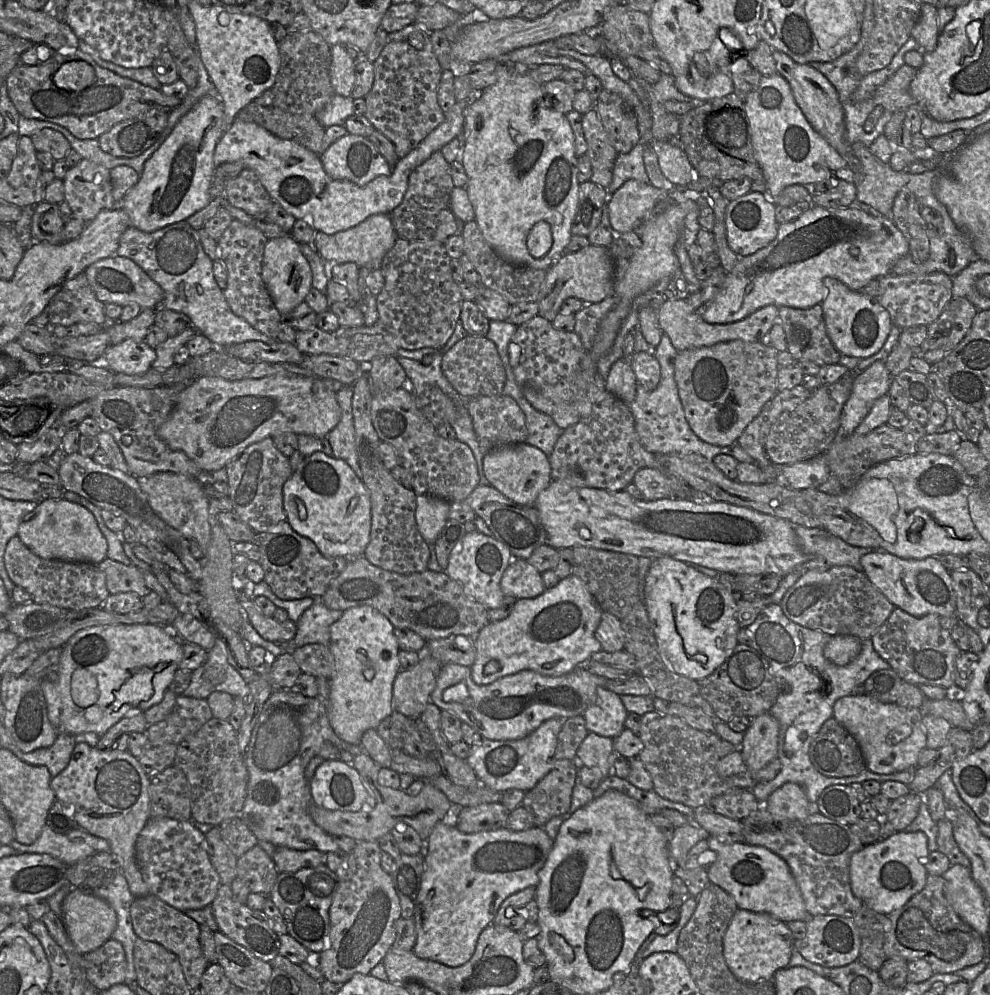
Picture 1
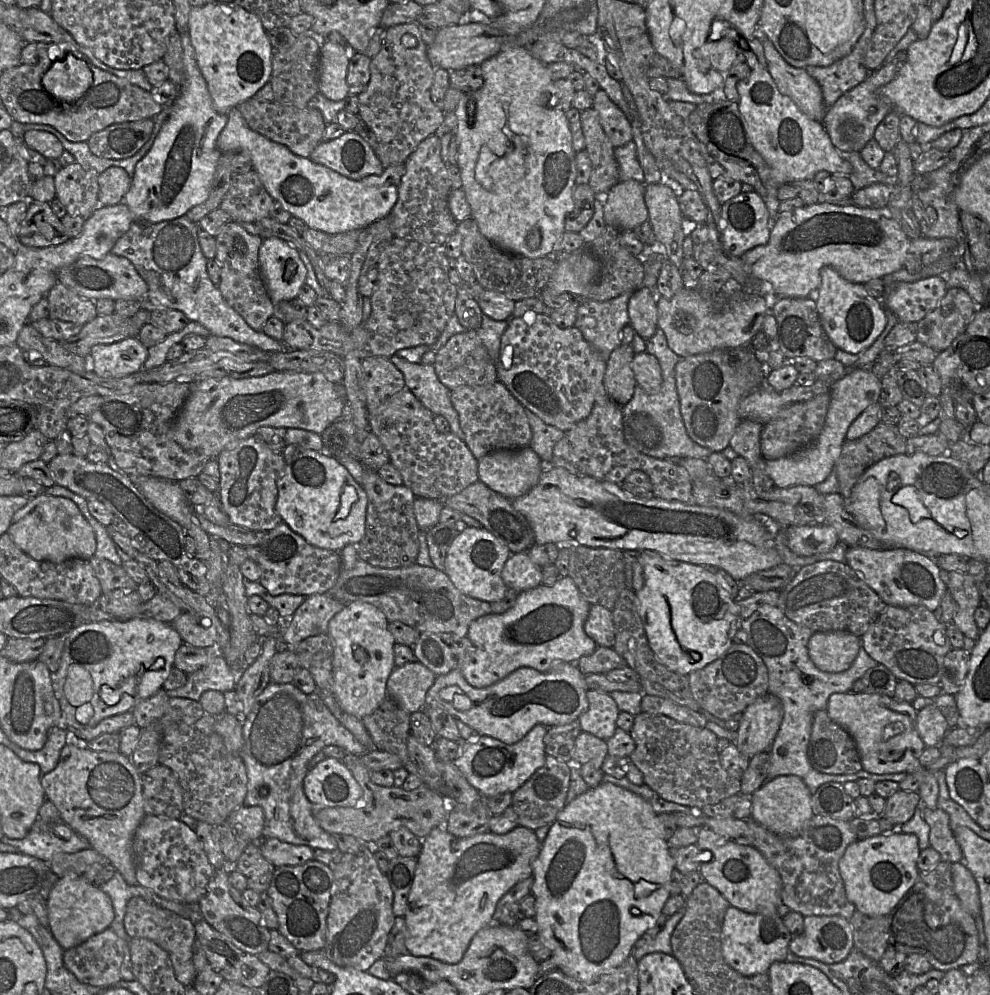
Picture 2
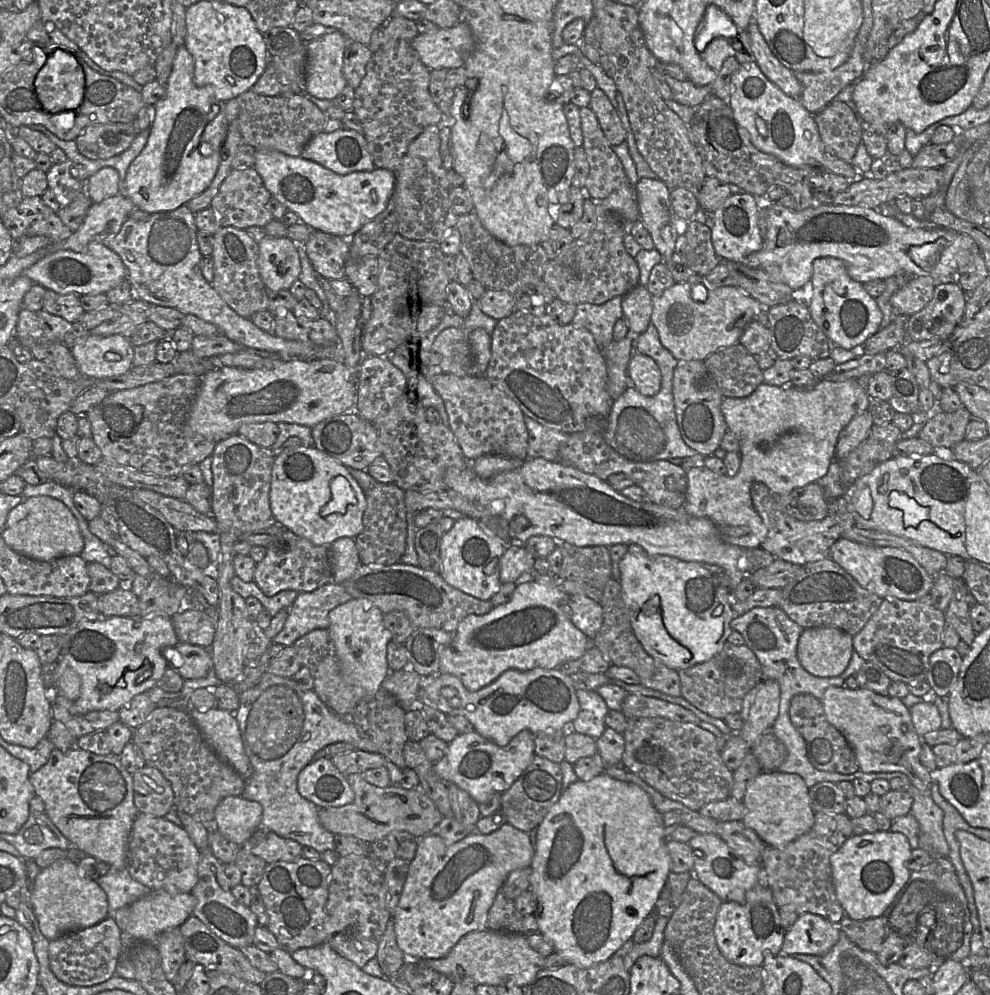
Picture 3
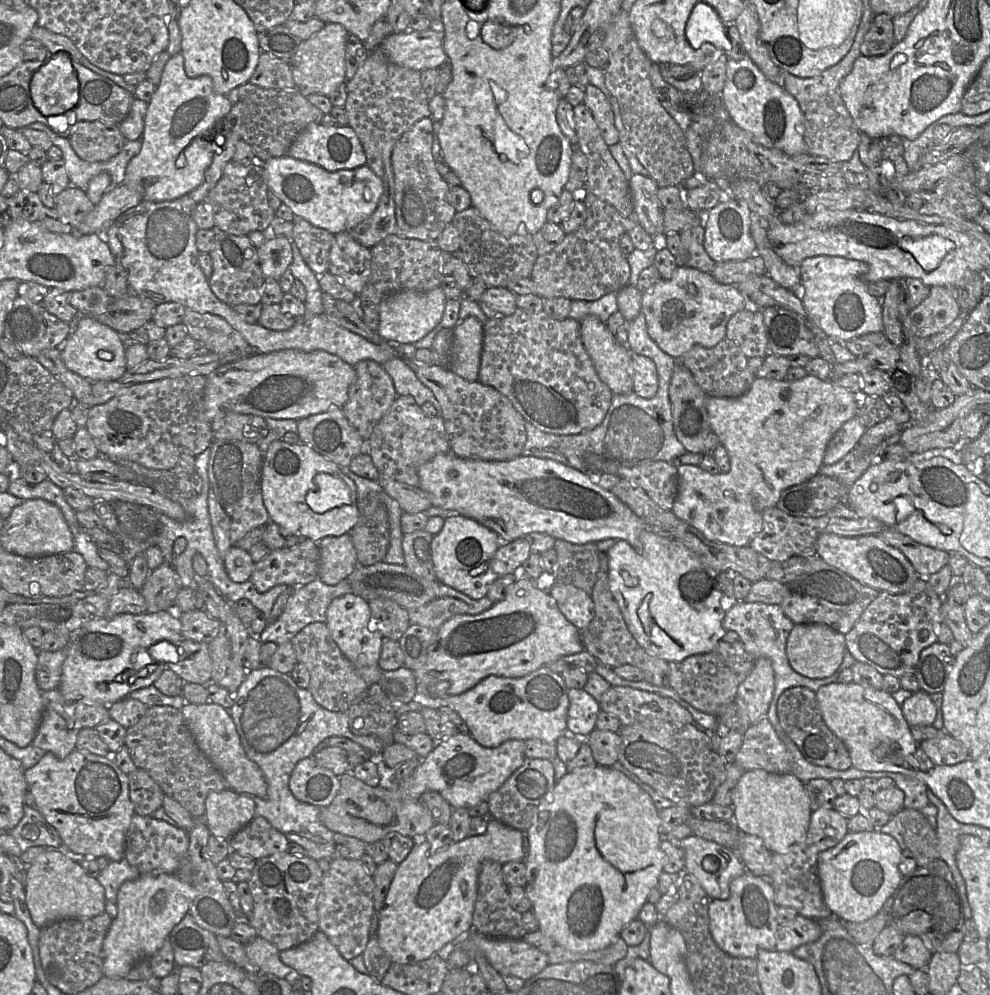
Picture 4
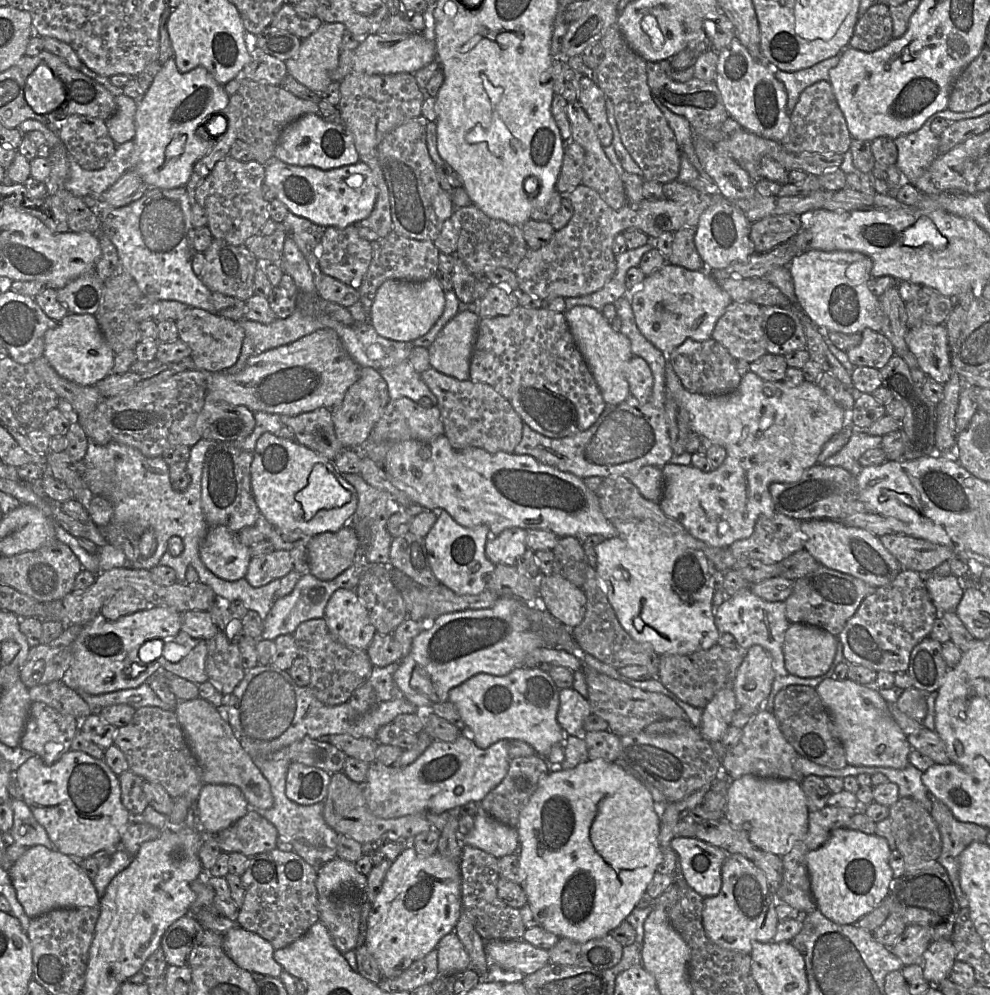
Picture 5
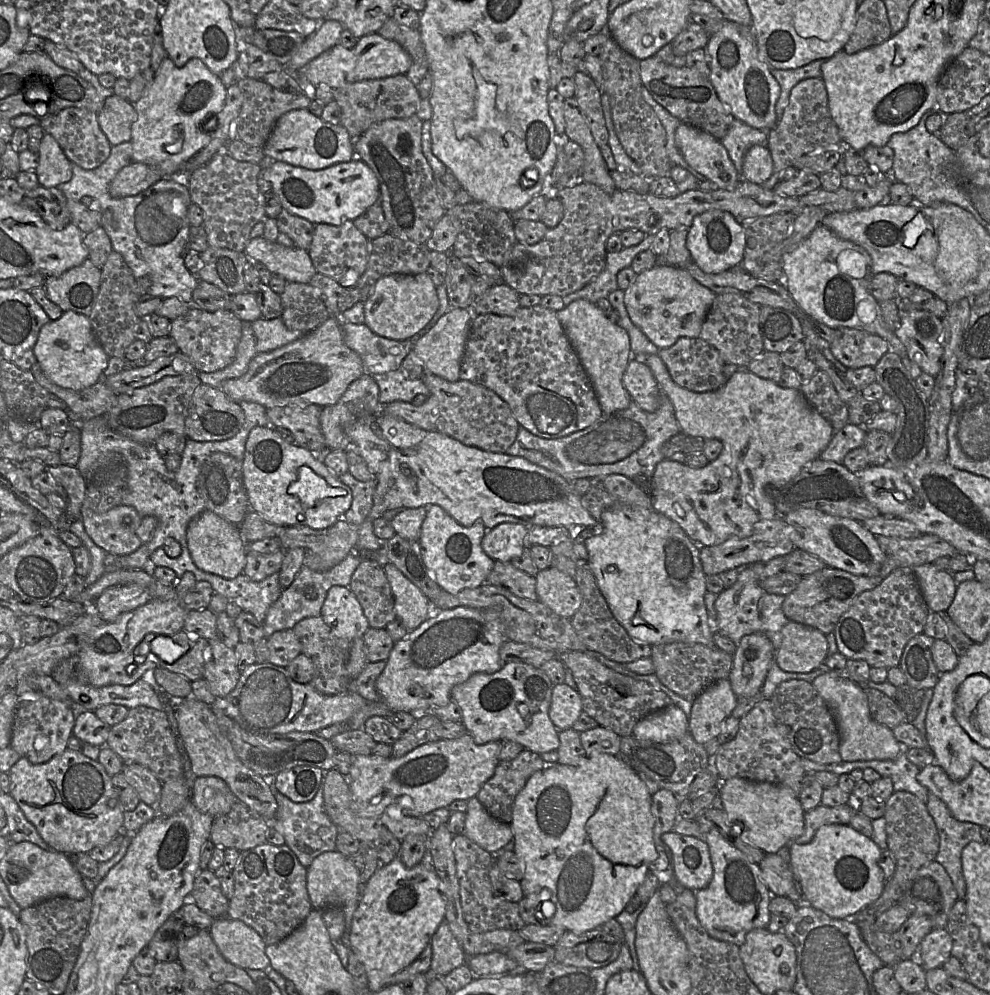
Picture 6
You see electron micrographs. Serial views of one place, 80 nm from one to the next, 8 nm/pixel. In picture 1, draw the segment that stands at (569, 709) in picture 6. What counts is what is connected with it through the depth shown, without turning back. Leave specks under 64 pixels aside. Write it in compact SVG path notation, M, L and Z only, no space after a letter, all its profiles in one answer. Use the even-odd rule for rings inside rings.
M598 686L594 702L583 712L583 718L588 731L614 739L625 729L628 714L620 695Z

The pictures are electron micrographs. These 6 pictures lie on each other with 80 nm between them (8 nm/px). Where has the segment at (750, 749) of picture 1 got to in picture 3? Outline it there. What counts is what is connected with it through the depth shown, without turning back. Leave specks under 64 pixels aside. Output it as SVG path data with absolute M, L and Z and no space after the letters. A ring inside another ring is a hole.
M763 679L745 695L740 712L743 727L739 731L739 735L749 746L752 746L763 734L772 731L779 714L779 706L780 689L774 680Z

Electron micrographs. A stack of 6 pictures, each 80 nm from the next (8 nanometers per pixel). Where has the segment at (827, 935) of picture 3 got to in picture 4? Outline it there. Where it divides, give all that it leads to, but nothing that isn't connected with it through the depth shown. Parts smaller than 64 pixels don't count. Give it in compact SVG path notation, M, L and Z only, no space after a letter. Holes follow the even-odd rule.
M799 914L795 919L779 925L776 950L793 952L801 945L818 940L821 934L822 928L817 920Z

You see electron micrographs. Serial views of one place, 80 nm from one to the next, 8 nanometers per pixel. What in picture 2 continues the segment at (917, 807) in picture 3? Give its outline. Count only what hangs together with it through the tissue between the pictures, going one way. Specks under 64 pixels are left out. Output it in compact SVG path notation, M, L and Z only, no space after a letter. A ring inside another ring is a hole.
M924 807L921 810L923 819L930 827L930 847L936 850L943 861L963 863L963 853L950 827L949 815L942 809Z

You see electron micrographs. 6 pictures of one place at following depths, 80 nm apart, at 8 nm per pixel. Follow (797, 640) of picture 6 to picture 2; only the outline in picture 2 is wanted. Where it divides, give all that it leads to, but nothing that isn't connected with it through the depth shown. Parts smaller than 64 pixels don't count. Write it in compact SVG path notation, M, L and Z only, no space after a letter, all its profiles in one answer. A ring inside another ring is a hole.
M814 631L807 648L810 659L819 670L840 673L854 662L861 641L848 631Z

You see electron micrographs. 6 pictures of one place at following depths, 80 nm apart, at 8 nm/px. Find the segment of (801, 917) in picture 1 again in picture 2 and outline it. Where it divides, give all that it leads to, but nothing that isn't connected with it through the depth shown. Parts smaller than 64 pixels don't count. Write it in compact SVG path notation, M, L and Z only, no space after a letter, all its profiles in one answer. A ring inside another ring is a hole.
M707 827L700 829L695 844L701 851L708 850L713 854L710 862L702 863L699 867L703 881L718 890L730 906L751 914L778 913L783 916L790 911L781 899L779 873L756 848L726 841Z

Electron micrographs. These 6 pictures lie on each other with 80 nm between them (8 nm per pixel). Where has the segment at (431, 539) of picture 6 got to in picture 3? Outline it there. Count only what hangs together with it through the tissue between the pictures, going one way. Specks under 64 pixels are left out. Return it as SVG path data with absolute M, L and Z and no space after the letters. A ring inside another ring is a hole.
M462 517L455 521L441 540L439 574L453 588L477 599L489 601L502 585L499 561L507 545L475 519Z

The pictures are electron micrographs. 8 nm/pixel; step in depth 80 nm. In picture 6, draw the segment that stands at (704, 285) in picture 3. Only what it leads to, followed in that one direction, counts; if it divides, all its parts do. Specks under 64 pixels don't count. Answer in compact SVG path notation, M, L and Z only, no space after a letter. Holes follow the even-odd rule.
M657 264L650 270L637 274L632 284L624 290L624 303L632 322L659 349L672 346L681 337L699 338L703 321L716 293L695 280L683 267Z

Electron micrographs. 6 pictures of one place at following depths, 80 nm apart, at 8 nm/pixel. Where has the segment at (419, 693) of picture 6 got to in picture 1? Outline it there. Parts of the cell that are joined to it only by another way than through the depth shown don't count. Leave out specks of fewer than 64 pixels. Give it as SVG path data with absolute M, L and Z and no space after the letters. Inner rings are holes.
M574 575L560 580L555 587L546 589L536 598L518 599L507 618L489 622L476 635L476 657L470 667L473 681L478 685L488 685L522 670L532 670L541 675L556 677L585 666L594 653L602 650L595 637L602 612L584 582Z

